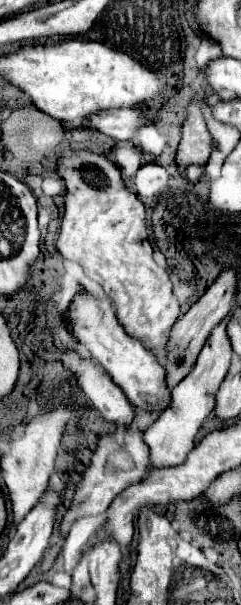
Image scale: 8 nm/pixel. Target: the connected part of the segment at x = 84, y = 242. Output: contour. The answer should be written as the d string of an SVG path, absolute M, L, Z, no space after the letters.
M74 150L68 158L58 160L58 176L66 184L64 192L64 216L60 224L60 236L56 242L58 252L74 260L82 266L84 274L98 282L104 292L116 304L116 316L124 324L126 332L138 340L146 340L148 348L156 354L166 354L168 332L180 316L180 304L172 292L172 280L166 268L156 264L152 244L148 242L146 232L146 212L144 204L136 194L132 194L122 180L120 168L102 154L88 152L88 150Z

